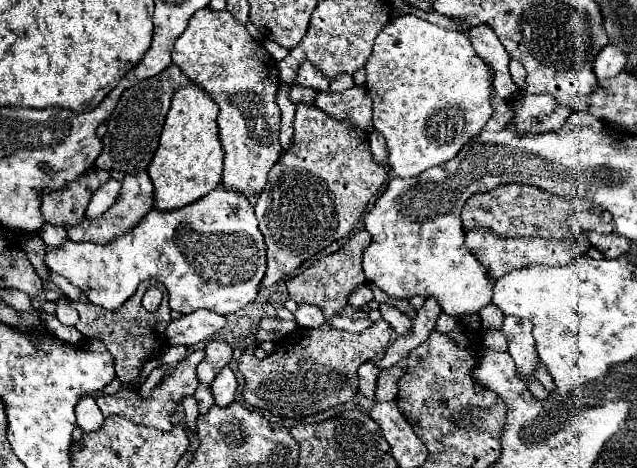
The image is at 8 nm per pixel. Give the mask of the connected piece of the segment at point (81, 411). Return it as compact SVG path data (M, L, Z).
M84 397L76 405L76 421L78 421L78 427L82 429L82 433L92 433L104 423L104 415L100 413L94 397Z

